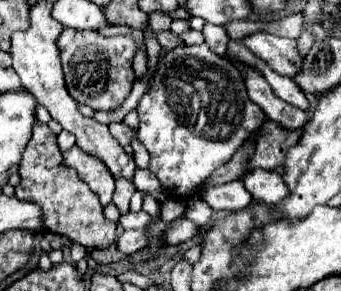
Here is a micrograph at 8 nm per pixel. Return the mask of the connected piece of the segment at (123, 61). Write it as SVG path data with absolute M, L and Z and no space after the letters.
M65 28L57 38L57 48L61 54L67 92L79 104L87 104L93 110L105 110L105 112L117 110L123 104L135 82L133 58L141 48L141 44L133 36L127 34L127 36L105 38L91 30Z

